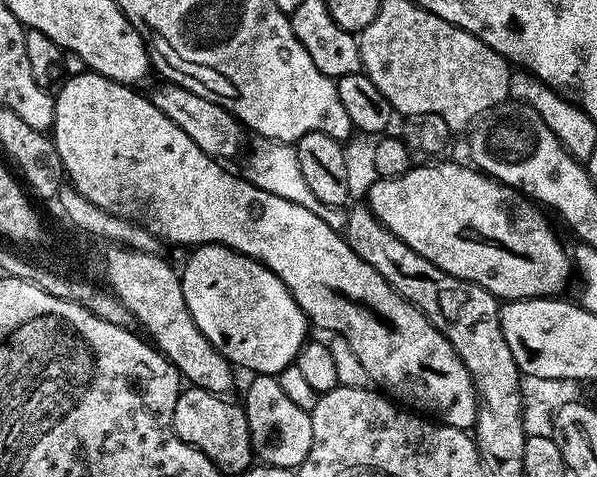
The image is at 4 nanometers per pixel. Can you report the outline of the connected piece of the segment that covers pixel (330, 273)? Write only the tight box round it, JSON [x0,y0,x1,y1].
[50,70,478,430]

